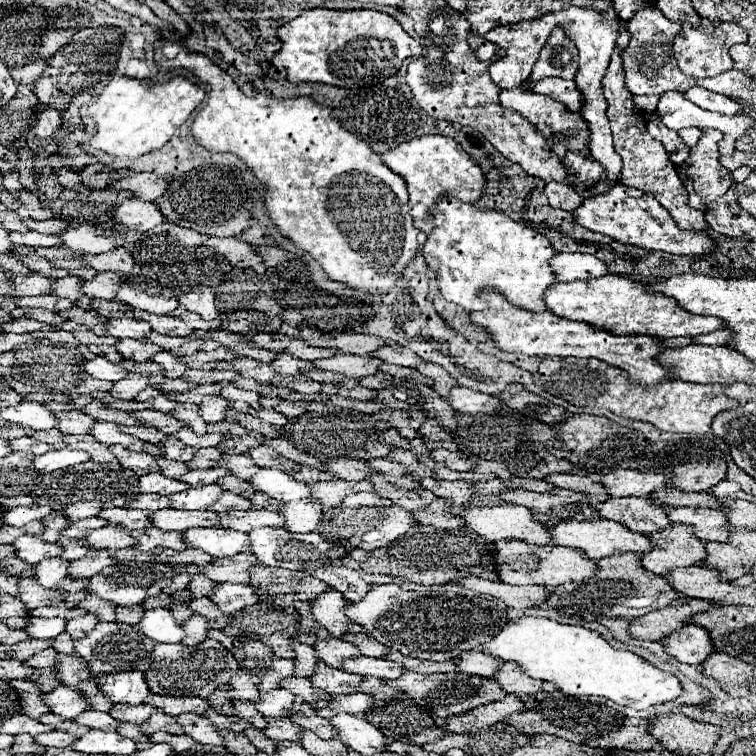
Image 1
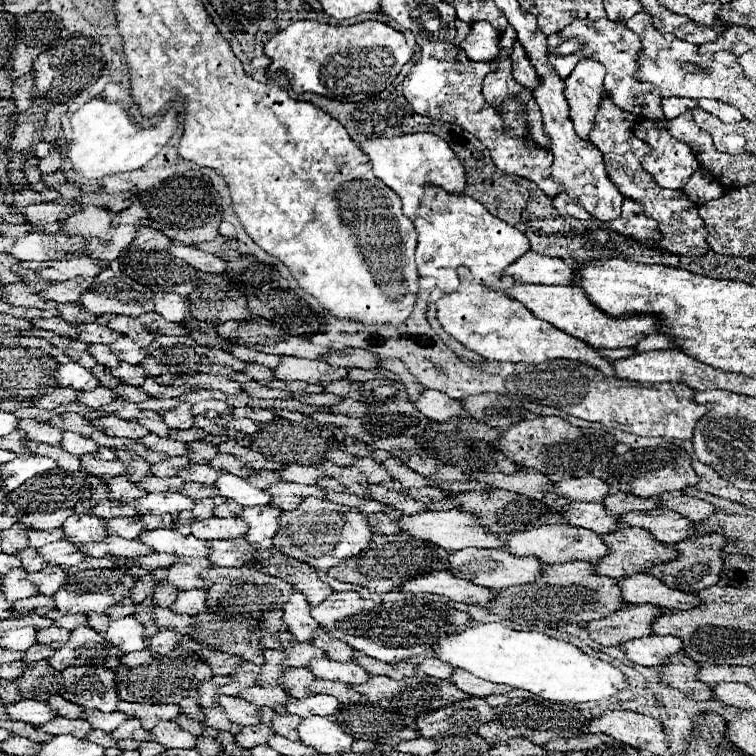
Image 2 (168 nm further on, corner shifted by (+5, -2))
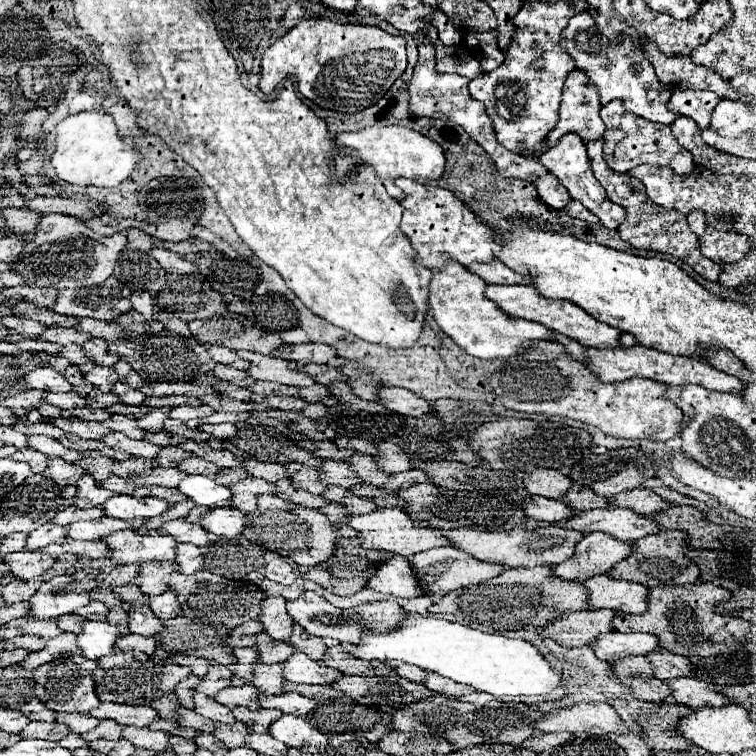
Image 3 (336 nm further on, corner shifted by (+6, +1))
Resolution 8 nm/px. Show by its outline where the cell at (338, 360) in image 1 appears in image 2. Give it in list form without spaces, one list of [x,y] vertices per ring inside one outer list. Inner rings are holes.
[[[281,356],[281,362],[273,368],[273,376],[285,382],[303,380],[309,384],[323,384],[323,382],[333,382],[333,380],[345,380],[347,370],[331,368],[329,364],[323,364],[321,360]]]

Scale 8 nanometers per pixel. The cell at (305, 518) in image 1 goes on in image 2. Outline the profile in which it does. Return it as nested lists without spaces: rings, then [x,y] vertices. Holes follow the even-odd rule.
[[[255,506],[255,508],[243,508],[237,518],[241,518],[249,530],[245,534],[245,538],[251,544],[257,544],[261,540],[269,540],[275,536],[275,532],[279,530],[279,516],[281,510],[271,508],[271,506]]]

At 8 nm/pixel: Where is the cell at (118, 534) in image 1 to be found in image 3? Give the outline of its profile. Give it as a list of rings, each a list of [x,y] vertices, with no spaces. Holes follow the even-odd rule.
[[[18,551],[18,553],[6,555],[4,559],[10,567],[10,573],[16,579],[24,579],[24,581],[34,581],[34,579],[42,577],[56,563],[54,557],[50,557],[42,551]]]

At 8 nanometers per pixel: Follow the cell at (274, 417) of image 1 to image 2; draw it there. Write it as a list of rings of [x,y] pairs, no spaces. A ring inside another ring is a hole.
[[[237,418],[237,420],[231,420],[229,422],[229,428],[231,430],[237,430],[237,432],[243,432],[243,434],[255,434],[259,430],[257,422],[249,420],[249,418]]]

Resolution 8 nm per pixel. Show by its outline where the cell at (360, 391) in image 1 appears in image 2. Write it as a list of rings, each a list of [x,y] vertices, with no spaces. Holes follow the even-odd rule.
[[[321,392],[321,394],[311,394],[311,396],[305,396],[303,398],[303,402],[305,404],[311,404],[311,406],[319,406],[319,408],[323,408],[323,406],[333,406],[335,402],[339,402],[341,398],[339,396],[335,396],[335,394],[325,394],[325,392]]]

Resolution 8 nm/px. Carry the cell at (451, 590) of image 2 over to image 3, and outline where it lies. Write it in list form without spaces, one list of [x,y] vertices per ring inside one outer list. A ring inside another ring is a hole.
[[[390,557],[380,569],[370,577],[368,585],[374,591],[396,595],[396,597],[420,597],[426,595],[418,589],[418,581],[414,581],[414,569],[410,569],[408,557]]]

